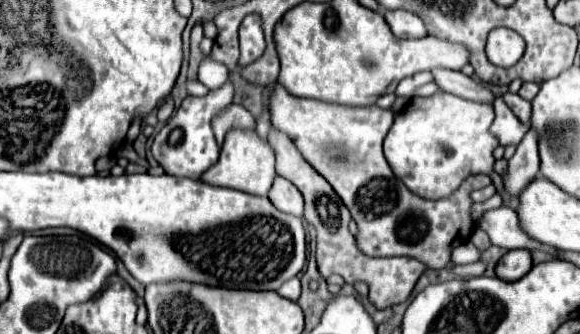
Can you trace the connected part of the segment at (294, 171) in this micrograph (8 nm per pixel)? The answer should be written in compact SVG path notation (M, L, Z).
M275 127L269 129L269 143L273 145L277 155L277 175L289 179L305 197L305 219L317 229L317 265L321 275L327 279L331 273L339 273L345 279L345 283L351 285L355 281L365 281L369 285L369 301L379 309L391 307L395 303L403 303L411 295L417 279L427 267L423 267L423 263L411 257L381 259L381 257L363 255L355 245L355 237L347 229L351 221L351 213L341 201L341 197L333 191L329 181L323 175L319 175L305 161L301 151L295 147L295 143Z

